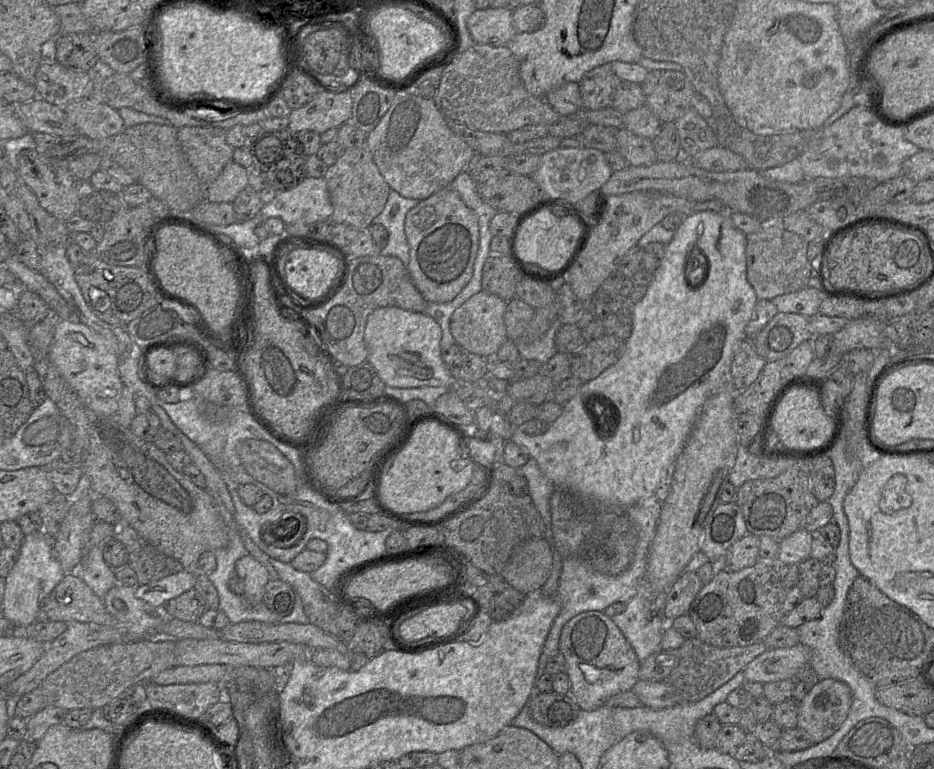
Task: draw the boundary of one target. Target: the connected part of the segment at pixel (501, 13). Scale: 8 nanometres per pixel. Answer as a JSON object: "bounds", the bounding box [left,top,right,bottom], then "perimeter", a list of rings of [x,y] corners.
{"bounds":[467,6,523,46],"perimeter":[[[501,6],[501,7],[497,7],[497,8],[488,8],[488,9],[479,9],[477,8],[468,18],[467,20],[467,29],[469,31],[469,33],[471,34],[472,39],[474,40],[475,43],[478,44],[487,44],[489,46],[504,46],[507,45],[507,43],[513,38],[513,36],[516,33],[523,33],[523,32],[516,32],[514,25],[513,25],[513,14],[512,14],[513,9],[511,9],[508,6]]]}

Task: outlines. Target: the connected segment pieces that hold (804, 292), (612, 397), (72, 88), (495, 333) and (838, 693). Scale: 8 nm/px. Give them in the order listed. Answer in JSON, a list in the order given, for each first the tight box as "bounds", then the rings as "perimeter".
[{"bounds":[771,286,822,317],"perimeter":[[[806,286],[798,291],[776,296],[771,301],[778,312],[795,313],[813,317],[819,313],[822,294],[813,286]]]},{"bounds":[511,210,759,523],"perimeter":[[[707,210],[687,215],[675,231],[673,239],[666,245],[664,257],[653,273],[645,296],[635,303],[632,314],[633,330],[624,342],[620,359],[597,378],[583,383],[577,394],[563,405],[561,415],[548,426],[544,434],[528,435],[514,428],[511,441],[523,448],[530,458],[537,462],[542,473],[554,484],[556,490],[567,491],[580,497],[593,509],[603,509],[596,520],[598,523],[623,517],[624,512],[640,500],[656,497],[663,502],[666,499],[670,490],[672,466],[681,453],[698,415],[707,400],[719,388],[726,388],[737,342],[744,338],[745,327],[759,300],[747,279],[746,244],[747,236],[733,224],[729,210]]]},{"bounds":[34,62,91,107],"perimeter":[[[58,62],[42,63],[36,72],[34,86],[39,98],[60,107],[91,96],[88,71],[68,68]]]},{"bounds":[450,290,508,359],"perimeter":[[[484,290],[476,293],[458,307],[450,318],[450,331],[455,342],[466,353],[485,359],[495,358],[498,350],[508,339],[504,323],[507,302]]]},{"bounds":[797,679,852,743],"perimeter":[[[820,679],[798,703],[797,726],[805,731],[812,743],[832,736],[847,718],[852,692],[843,682]]]}]

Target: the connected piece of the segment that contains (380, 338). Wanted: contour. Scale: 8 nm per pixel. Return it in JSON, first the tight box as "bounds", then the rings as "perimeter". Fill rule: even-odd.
{"bounds":[365,307,456,387],"perimeter":[[[399,307],[376,308],[368,316],[365,326],[367,361],[389,387],[453,386],[456,383],[452,383],[441,356],[441,336],[439,324],[429,315]]]}

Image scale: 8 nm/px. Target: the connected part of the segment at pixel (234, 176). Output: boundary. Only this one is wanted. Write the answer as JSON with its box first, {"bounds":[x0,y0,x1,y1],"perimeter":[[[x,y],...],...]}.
{"bounds":[205,161,247,203],"perimeter":[[[231,161],[226,164],[221,174],[205,187],[205,200],[232,203],[247,186],[247,169]]]}

